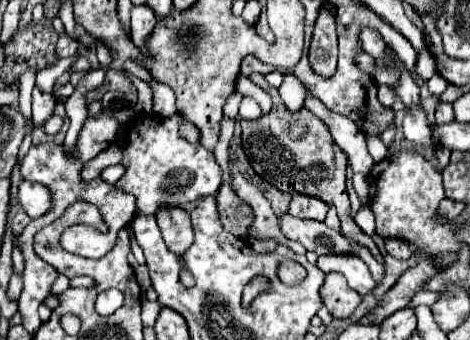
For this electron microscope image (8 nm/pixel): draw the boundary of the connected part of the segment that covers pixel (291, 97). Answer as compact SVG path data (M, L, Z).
M285 75L285 81L279 87L279 95L289 111L299 111L303 109L303 103L307 99L307 89L303 89L299 79L295 79L293 75Z

